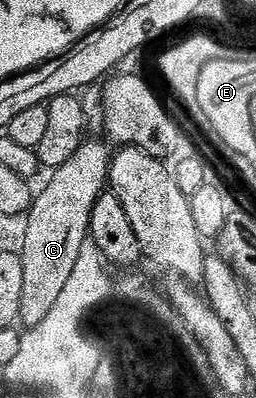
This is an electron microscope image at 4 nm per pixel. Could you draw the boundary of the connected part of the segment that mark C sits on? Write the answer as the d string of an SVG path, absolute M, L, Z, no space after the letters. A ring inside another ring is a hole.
M87 140L85 145L64 163L64 167L53 170L49 174L50 182L42 189L42 194L33 198L30 212L26 214L28 231L24 235L24 247L20 254L24 263L24 288L20 299L20 321L23 326L34 326L51 311L56 299L63 294L72 271L75 270L76 259L80 254L80 247L86 237L90 236L90 220L92 219L92 207L96 207L96 199L100 199L102 193L107 192L108 178L110 176L110 164L112 149L109 149L102 141Z

